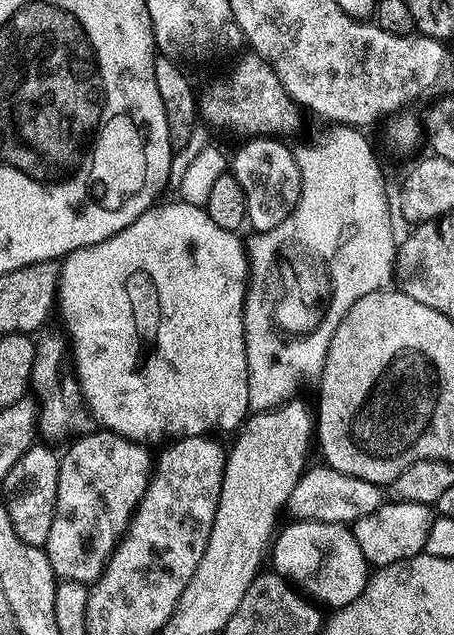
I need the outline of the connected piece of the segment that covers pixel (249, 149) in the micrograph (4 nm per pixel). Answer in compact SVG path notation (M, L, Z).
M273 136L248 139L234 160L231 172L239 180L244 195L247 196L248 225L256 233L270 231L293 214L302 192L301 165L294 149L283 144L282 139Z

